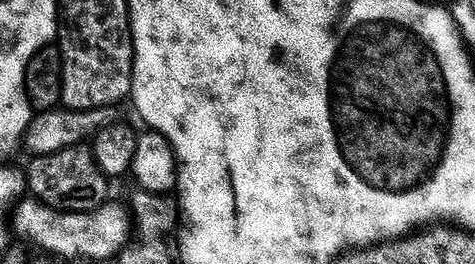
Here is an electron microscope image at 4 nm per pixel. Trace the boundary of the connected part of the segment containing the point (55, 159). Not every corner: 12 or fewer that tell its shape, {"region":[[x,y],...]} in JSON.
{"region":[[86,145],[36,157],[25,186],[55,210],[108,201],[109,180]]}

